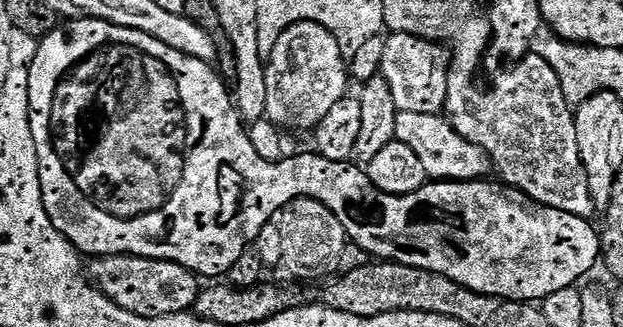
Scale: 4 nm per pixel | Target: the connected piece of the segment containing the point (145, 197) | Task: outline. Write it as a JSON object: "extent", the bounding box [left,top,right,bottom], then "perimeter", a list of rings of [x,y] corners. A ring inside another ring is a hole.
{"extent":[29,18,601,304],"perimeter":[[[77,18],[68,21],[66,24],[60,25],[58,28],[51,31],[46,38],[39,42],[39,51],[33,60],[33,68],[29,76],[29,104],[31,105],[31,127],[33,128],[33,140],[37,144],[37,160],[39,161],[39,179],[41,180],[41,196],[45,200],[45,212],[49,212],[49,220],[53,224],[53,228],[57,228],[57,232],[61,236],[69,239],[80,255],[98,256],[100,258],[107,258],[111,254],[131,254],[134,258],[156,258],[157,260],[169,260],[181,264],[185,268],[189,268],[194,274],[202,276],[207,280],[215,280],[218,276],[226,275],[229,268],[233,268],[233,264],[237,264],[237,260],[241,260],[241,256],[246,250],[268,229],[267,221],[274,219],[279,211],[284,206],[289,205],[293,200],[298,198],[315,198],[317,201],[325,204],[331,212],[333,212],[343,222],[343,227],[346,228],[350,241],[361,249],[366,250],[368,254],[374,256],[379,260],[390,260],[393,262],[400,262],[406,266],[416,266],[422,270],[428,270],[434,274],[445,276],[449,280],[453,280],[457,284],[461,284],[466,290],[472,290],[478,294],[485,296],[497,296],[505,300],[517,300],[518,302],[533,302],[536,304],[542,303],[543,299],[553,296],[553,292],[561,292],[561,288],[569,288],[576,284],[582,283],[582,278],[590,272],[595,266],[595,261],[598,263],[601,258],[601,234],[598,229],[594,230],[591,227],[592,223],[581,216],[573,216],[569,212],[561,212],[557,208],[549,208],[543,206],[539,202],[532,202],[528,194],[524,194],[521,190],[516,190],[514,186],[500,184],[498,181],[487,182],[488,180],[476,180],[473,182],[448,182],[446,180],[431,180],[427,185],[423,186],[417,192],[412,194],[386,194],[381,192],[373,184],[373,180],[367,175],[366,169],[362,165],[356,164],[354,161],[348,160],[345,162],[338,162],[337,160],[326,159],[325,156],[318,152],[311,152],[311,154],[295,154],[284,156],[277,162],[270,162],[262,159],[257,154],[257,148],[253,148],[251,143],[251,135],[248,127],[245,125],[244,118],[236,106],[236,99],[233,97],[232,91],[227,86],[228,83],[221,77],[218,69],[210,62],[203,62],[201,59],[194,58],[193,55],[182,54],[177,52],[177,48],[169,48],[169,44],[161,44],[161,40],[153,40],[153,36],[149,36],[145,32],[137,32],[133,28],[121,28],[117,24],[109,24],[105,20],[89,20],[88,18]]]}

